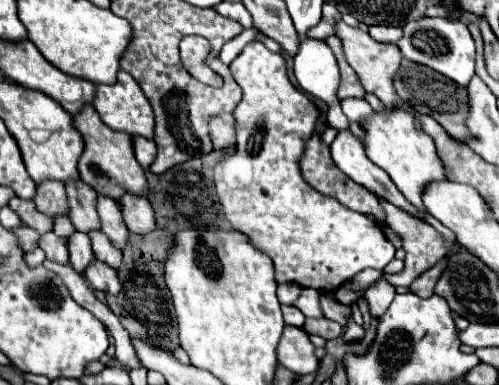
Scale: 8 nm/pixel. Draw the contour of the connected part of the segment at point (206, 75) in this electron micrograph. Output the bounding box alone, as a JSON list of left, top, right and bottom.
[181,36,219,86]

